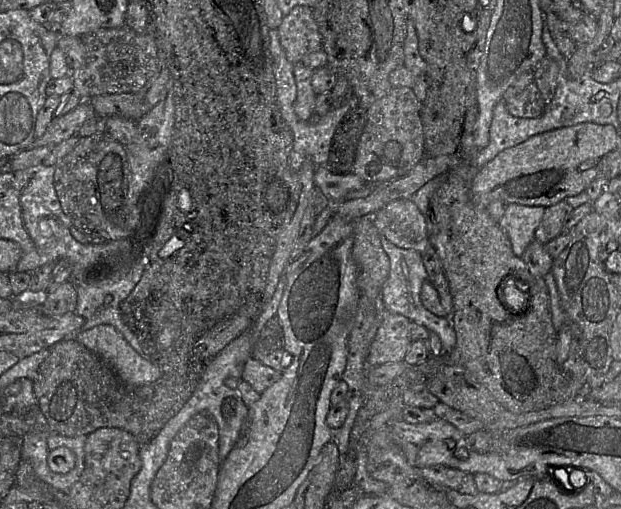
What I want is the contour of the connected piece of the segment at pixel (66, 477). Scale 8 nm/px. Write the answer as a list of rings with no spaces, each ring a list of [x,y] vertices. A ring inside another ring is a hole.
[[[36,422],[32,431],[22,437],[21,458],[31,464],[35,474],[42,481],[67,493],[84,470],[86,440],[87,435],[63,436],[52,432],[46,422]],[[62,446],[68,447],[76,455],[76,465],[65,474],[53,472],[47,462],[49,451]]]

